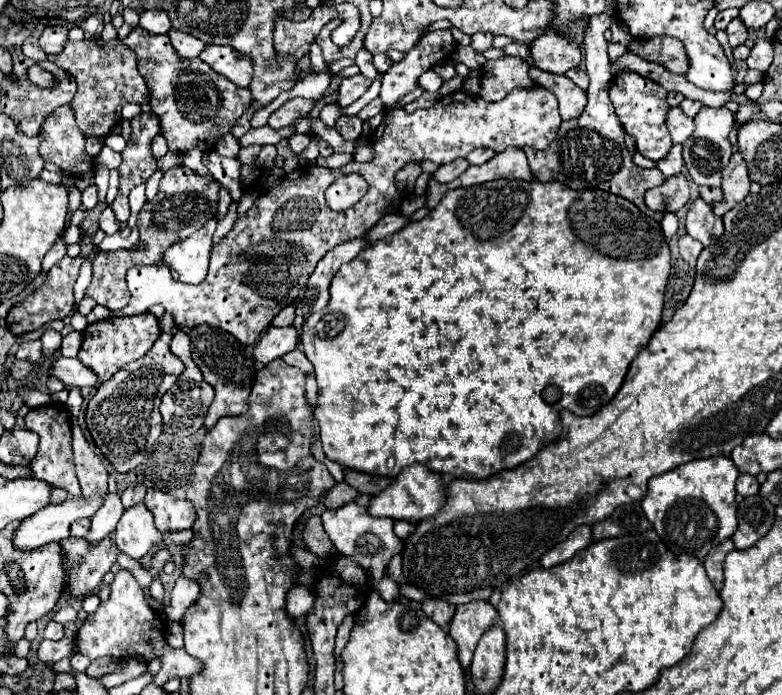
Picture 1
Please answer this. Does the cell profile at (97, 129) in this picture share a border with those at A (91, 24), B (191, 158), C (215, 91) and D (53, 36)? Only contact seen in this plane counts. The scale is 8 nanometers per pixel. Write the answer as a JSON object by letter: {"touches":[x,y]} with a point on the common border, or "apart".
{"A":{"touches":[92,38]},"B":"apart","C":{"touches":[137,68]},"D":{"touches":[61,51]}}

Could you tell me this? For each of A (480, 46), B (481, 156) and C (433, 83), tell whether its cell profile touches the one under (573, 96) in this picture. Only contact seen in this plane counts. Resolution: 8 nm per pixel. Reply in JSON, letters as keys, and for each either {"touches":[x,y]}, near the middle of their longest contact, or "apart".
{"A":"apart","B":"apart","C":"apart"}

